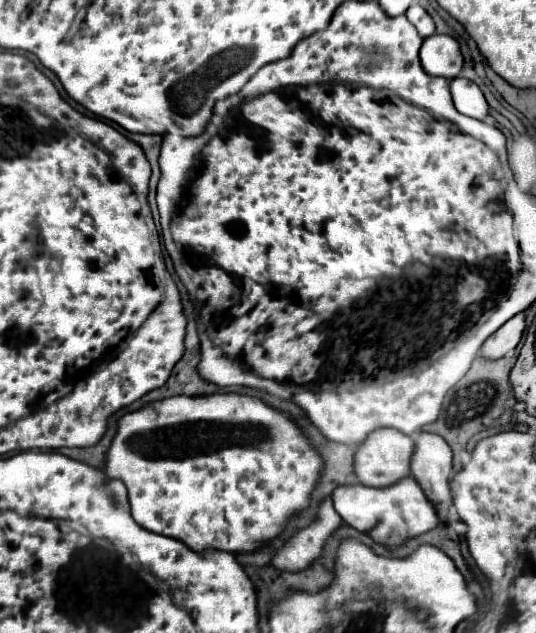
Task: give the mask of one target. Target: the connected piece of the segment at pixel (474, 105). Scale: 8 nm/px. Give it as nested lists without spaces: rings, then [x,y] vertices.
[[[465,77],[451,79],[451,95],[453,95],[455,109],[467,117],[483,119],[489,111],[489,105],[487,105],[481,89]]]

